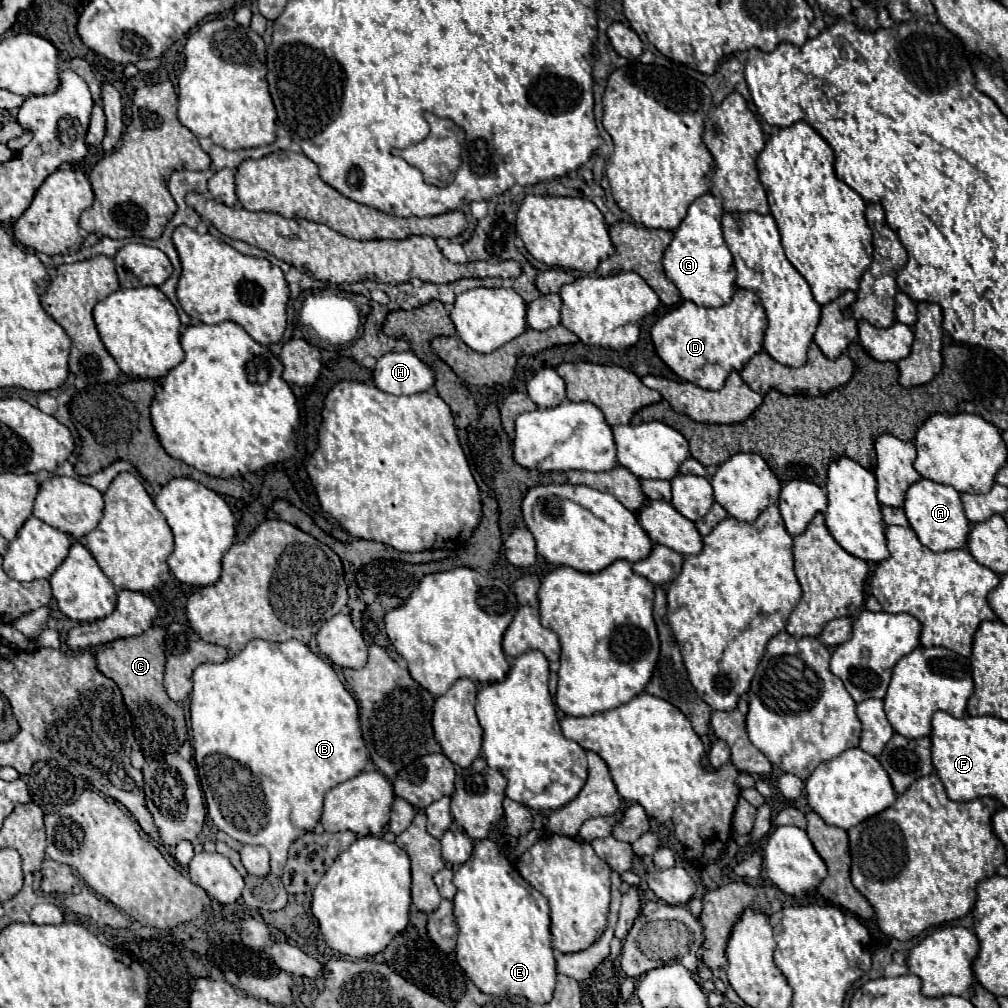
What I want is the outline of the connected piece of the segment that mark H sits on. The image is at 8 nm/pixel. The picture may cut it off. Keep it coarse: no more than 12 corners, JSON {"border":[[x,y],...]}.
{"border":[[414,352],[378,358],[374,382],[396,396],[434,386]]}

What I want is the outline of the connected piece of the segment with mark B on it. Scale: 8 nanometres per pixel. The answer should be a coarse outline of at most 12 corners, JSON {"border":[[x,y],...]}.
{"border":[[300,640],[192,680],[208,816],[282,876],[360,774],[358,702]]}

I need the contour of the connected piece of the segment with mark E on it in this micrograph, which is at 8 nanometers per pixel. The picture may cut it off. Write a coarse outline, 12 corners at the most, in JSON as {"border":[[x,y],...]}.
{"border":[[480,840],[454,872],[456,960],[548,1004],[550,906]]}

